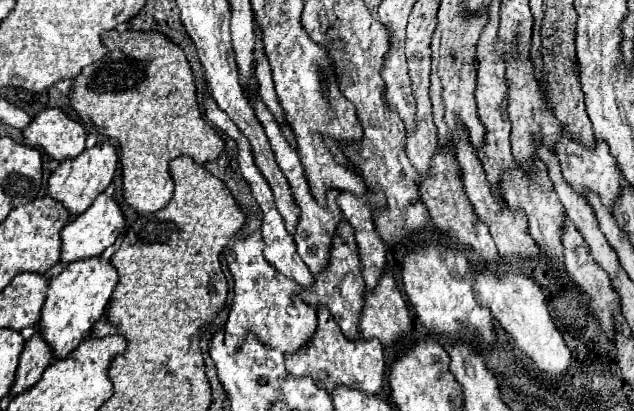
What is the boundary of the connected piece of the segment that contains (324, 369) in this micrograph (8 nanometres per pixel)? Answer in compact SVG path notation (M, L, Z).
M318 306L316 312L318 312L318 324L314 336L298 352L284 356L286 370L294 376L312 376L312 380L316 380L316 384L320 384L326 392L332 392L338 384L344 384L360 392L382 394L386 362L380 340L376 338L364 340L362 336L356 340L348 340L340 332L340 326L332 320L332 316L328 316L328 308Z

